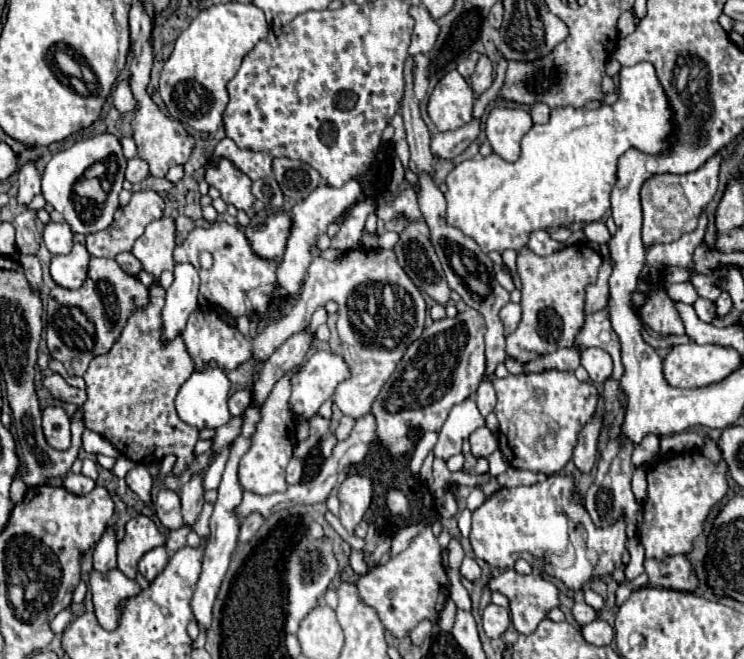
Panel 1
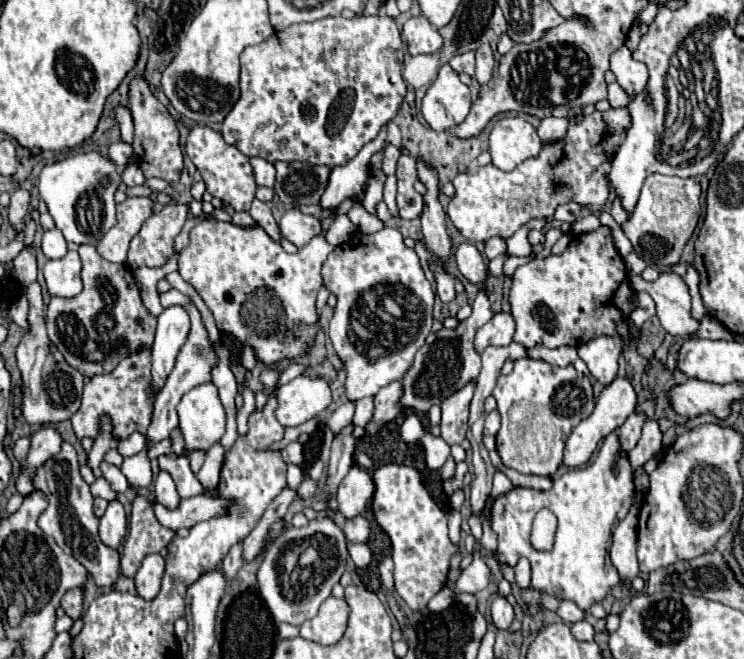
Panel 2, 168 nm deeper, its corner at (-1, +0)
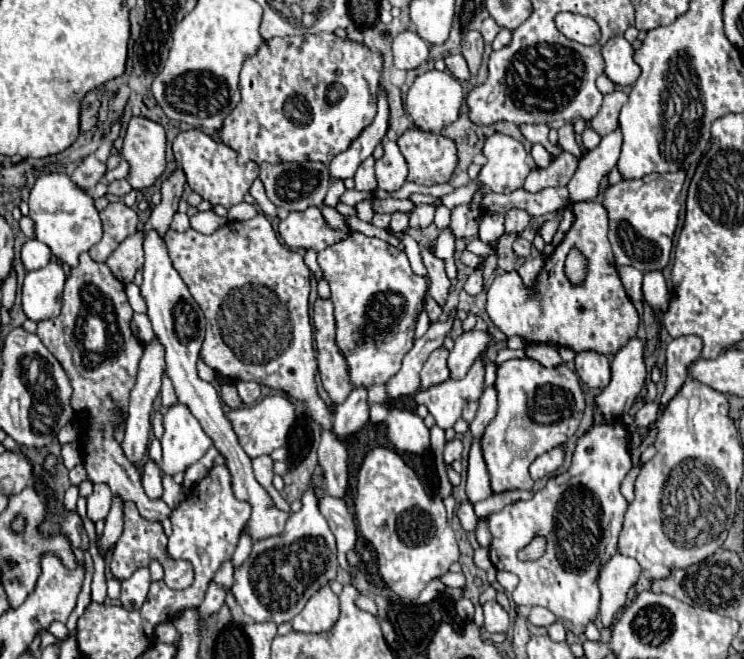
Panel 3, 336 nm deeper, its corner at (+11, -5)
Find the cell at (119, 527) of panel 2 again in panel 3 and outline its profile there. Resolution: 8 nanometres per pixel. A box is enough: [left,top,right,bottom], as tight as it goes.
[88,484,112,522]

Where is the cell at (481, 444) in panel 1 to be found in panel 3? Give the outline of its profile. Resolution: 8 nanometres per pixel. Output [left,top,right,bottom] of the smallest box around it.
[470,388,496,442]

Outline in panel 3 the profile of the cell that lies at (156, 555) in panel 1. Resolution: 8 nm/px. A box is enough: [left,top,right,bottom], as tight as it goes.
[120,568,150,610]

